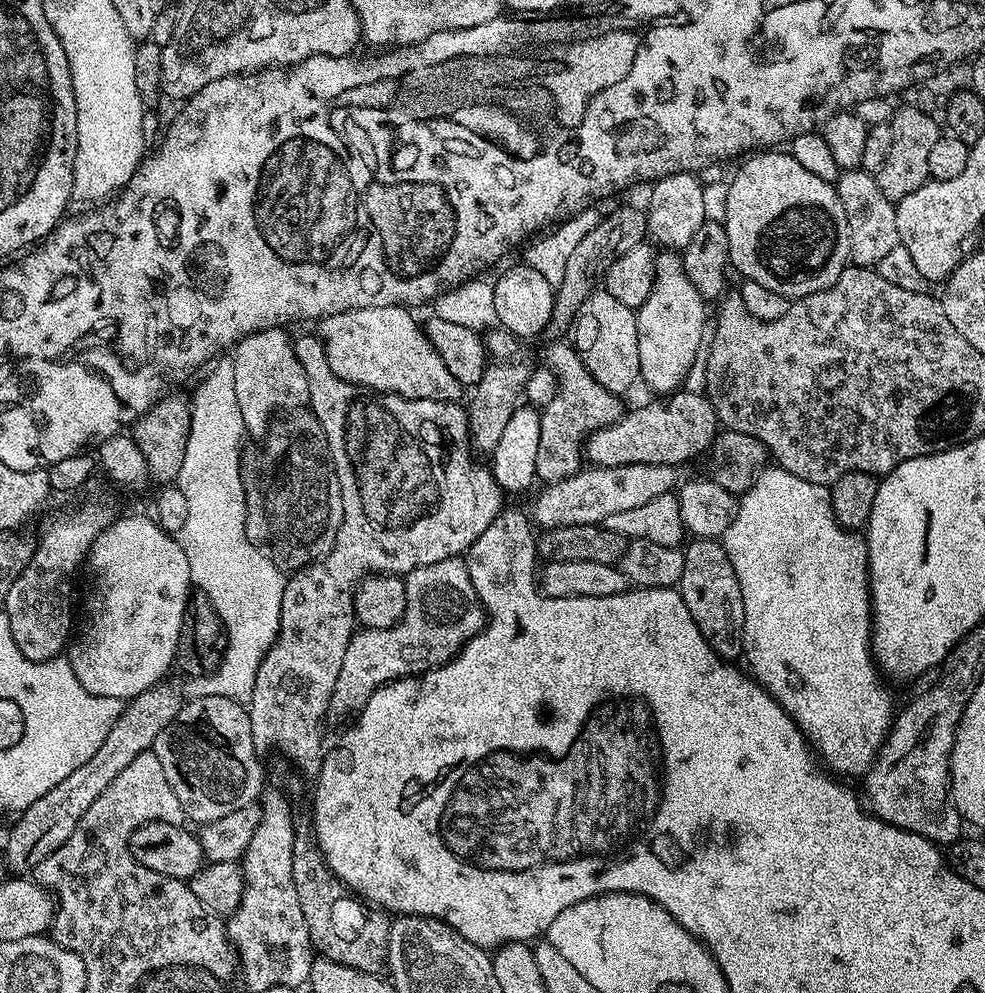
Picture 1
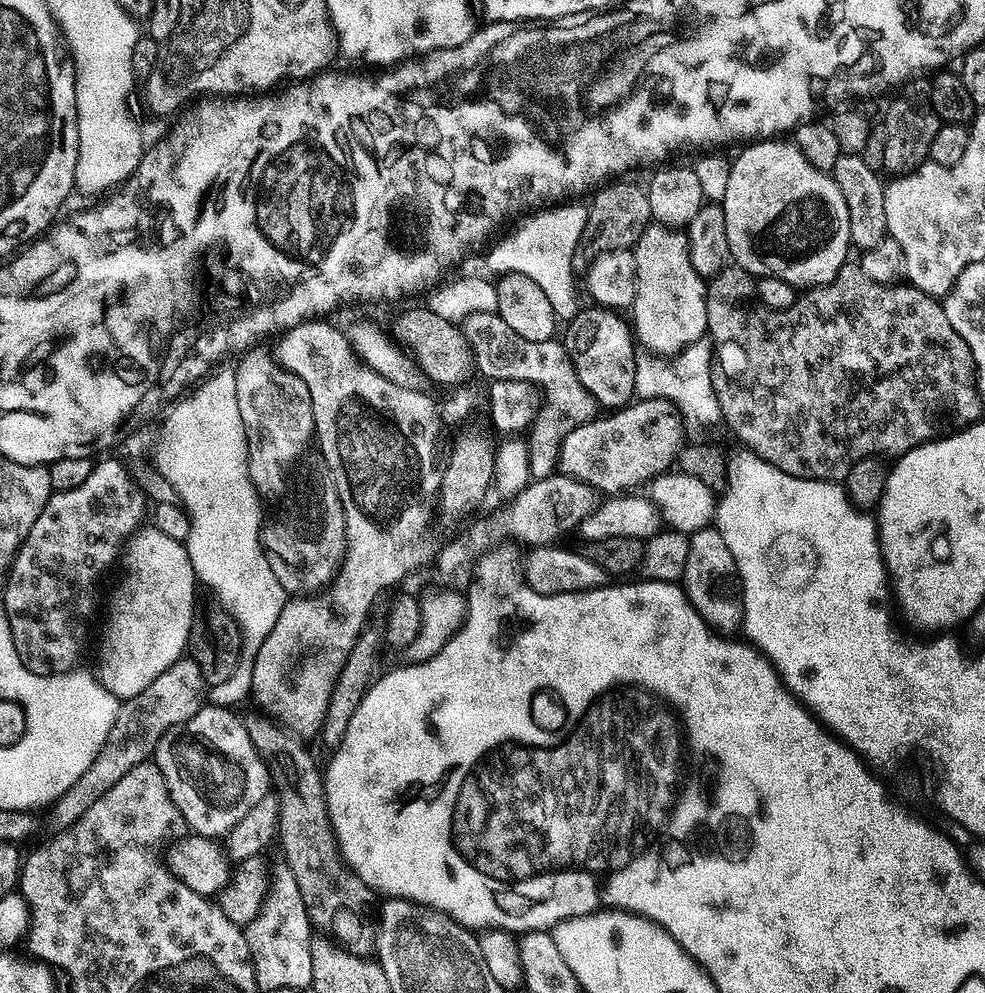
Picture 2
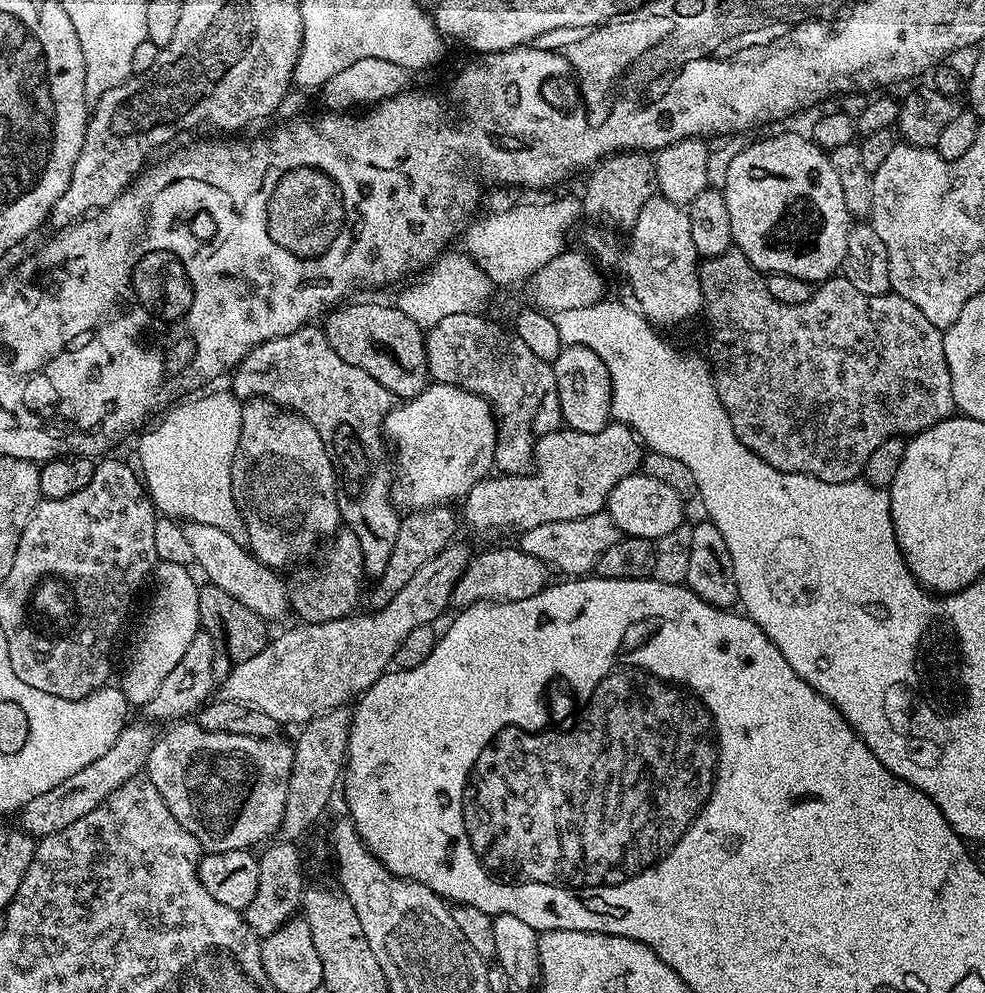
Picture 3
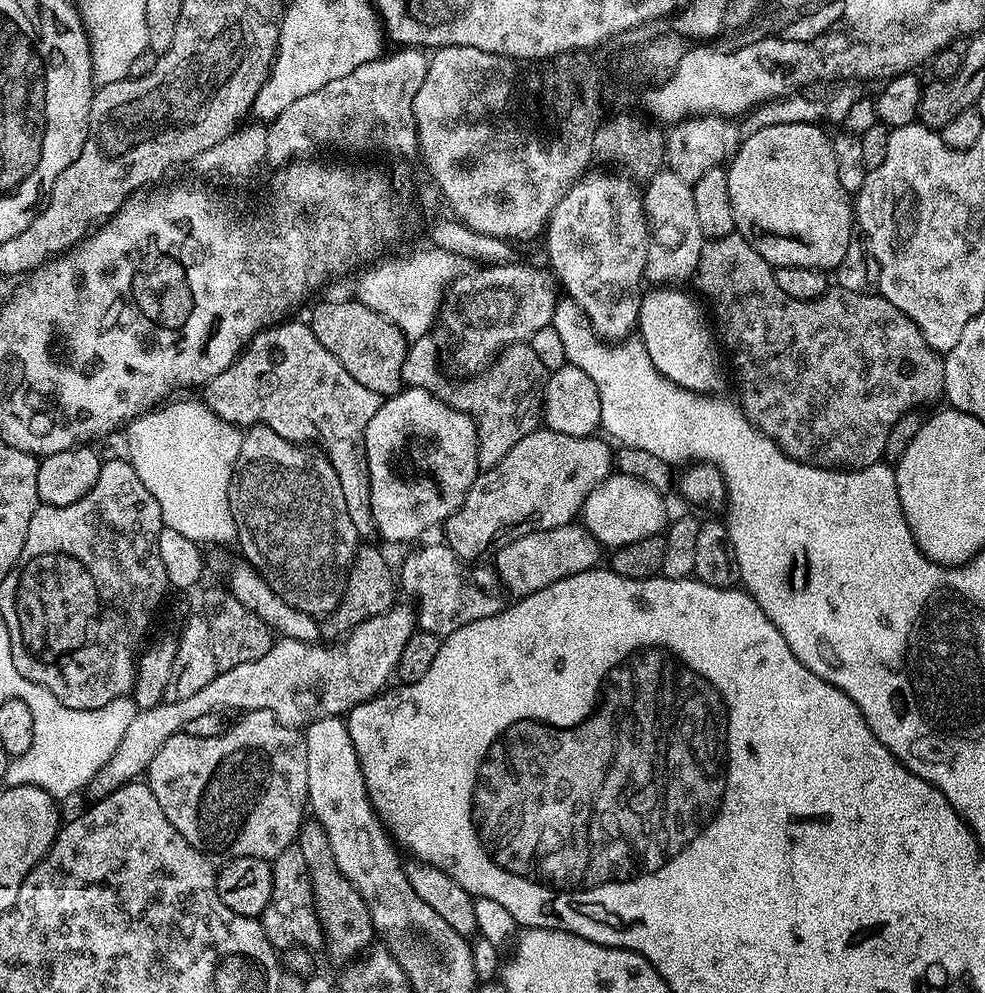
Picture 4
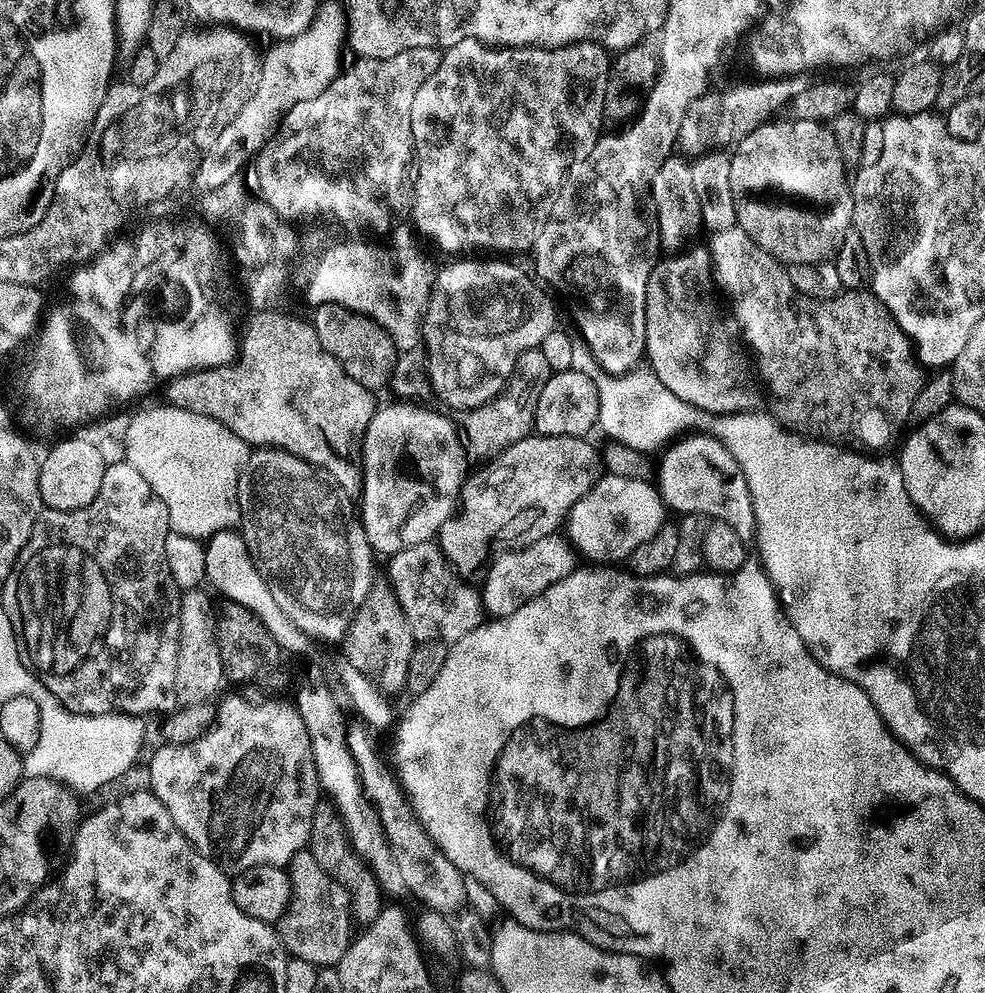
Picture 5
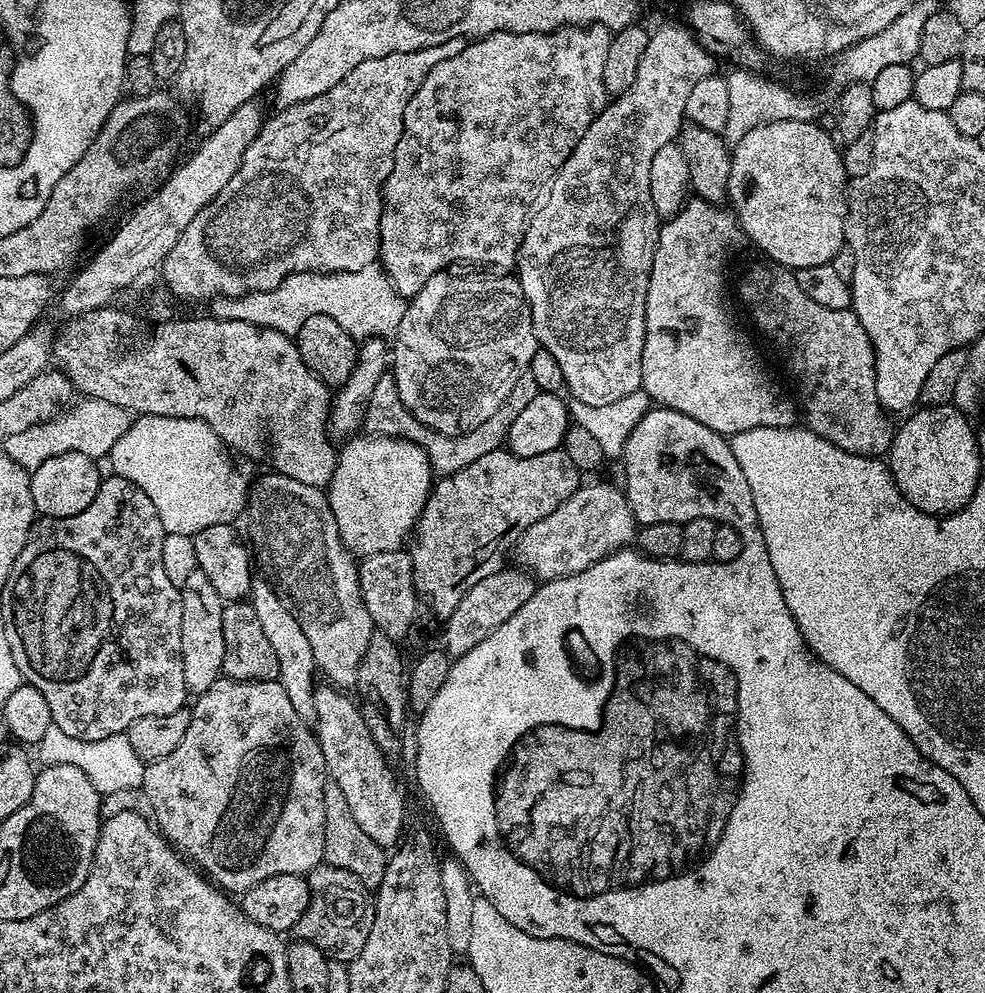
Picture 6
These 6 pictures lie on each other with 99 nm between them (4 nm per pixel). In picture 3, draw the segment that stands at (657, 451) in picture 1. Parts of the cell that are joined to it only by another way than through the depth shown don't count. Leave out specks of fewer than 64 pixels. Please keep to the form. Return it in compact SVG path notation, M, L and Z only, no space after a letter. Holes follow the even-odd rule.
M609 422L594 434L576 432L564 426L546 434L535 443L535 469L527 476L492 474L479 480L467 496L463 497L462 520L476 532L504 532L507 528L525 532L542 522L562 522L586 518L595 512L605 511L608 496L622 478L637 475L642 468L642 441L626 424Z

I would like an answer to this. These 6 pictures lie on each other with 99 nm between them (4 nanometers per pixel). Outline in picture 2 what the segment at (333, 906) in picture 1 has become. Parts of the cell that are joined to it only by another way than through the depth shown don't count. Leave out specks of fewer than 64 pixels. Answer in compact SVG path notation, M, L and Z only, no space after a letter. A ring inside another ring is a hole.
M255 710L249 716L243 717L244 729L254 742L258 754L268 765L274 788L280 791L280 828L278 824L278 844L284 851L283 863L294 874L294 882L298 882L298 891L302 893L302 902L306 902L308 918L317 929L329 934L336 942L357 955L367 955L374 948L374 924L364 917L364 912L372 908L374 893L372 889L352 873L351 868L344 863L344 855L340 853L340 847L336 841L334 826L330 822L330 814L324 797L324 778L320 766L316 766L315 760L308 753L305 737L292 732L279 720L273 720L263 711Z

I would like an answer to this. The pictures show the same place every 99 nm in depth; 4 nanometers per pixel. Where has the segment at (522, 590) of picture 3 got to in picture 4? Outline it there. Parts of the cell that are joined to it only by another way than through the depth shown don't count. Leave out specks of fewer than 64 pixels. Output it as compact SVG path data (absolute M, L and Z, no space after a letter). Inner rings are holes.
M443 542L428 544L425 548L420 548L417 552L412 552L405 558L404 565L398 568L398 584L399 587L401 584L413 596L411 599L414 601L416 609L416 622L419 631L429 632L443 638L478 618L496 616L506 607L499 576L496 575L491 567L480 567L484 566L469 567L465 561L459 560L454 554L454 550L450 550L447 544Z

